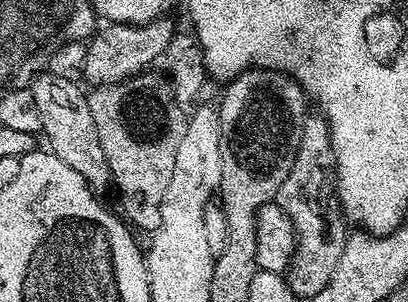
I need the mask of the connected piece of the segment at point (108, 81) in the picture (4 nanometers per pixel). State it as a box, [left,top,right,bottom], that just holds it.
[83,17,177,88]

